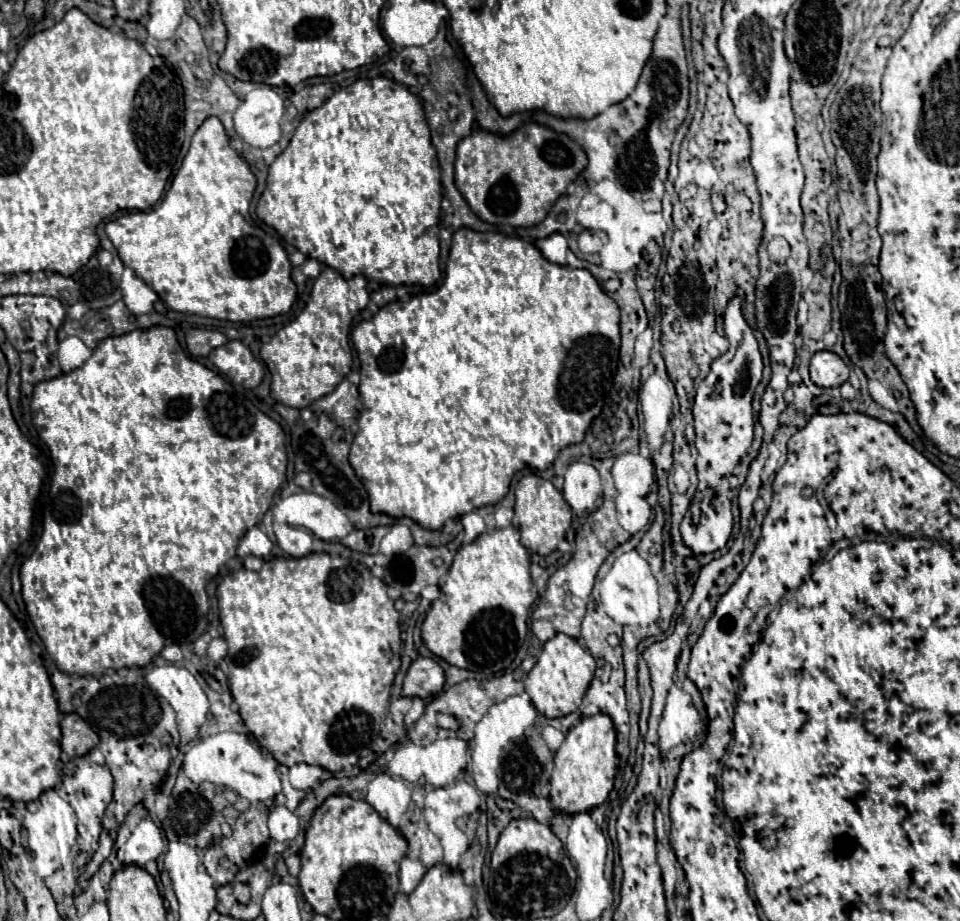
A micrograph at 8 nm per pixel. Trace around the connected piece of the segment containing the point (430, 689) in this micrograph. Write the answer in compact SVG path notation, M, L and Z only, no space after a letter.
M419 656L413 660L405 674L403 682L403 696L417 696L417 698L431 698L441 692L445 686L445 672L433 658Z

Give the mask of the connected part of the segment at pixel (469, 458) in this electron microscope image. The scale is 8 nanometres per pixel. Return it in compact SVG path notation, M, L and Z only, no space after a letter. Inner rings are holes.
M461 228L453 234L443 284L435 292L417 294L407 302L389 302L371 320L361 322L353 330L351 340L361 360L359 394L363 408L357 422L359 430L351 444L349 462L371 496L371 510L387 512L389 516L409 516L427 530L439 530L449 518L499 502L509 492L513 474L523 470L523 466L545 470L553 464L559 450L583 442L589 424L603 408L605 394L613 384L613 374L619 362L619 306L601 290L589 270L551 264L533 244L519 238Z

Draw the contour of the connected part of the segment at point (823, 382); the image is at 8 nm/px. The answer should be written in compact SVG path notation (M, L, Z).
M821 350L821 352L813 354L813 358L811 358L811 380L817 386L823 386L823 388L841 386L847 382L847 378L849 378L849 368L835 352Z

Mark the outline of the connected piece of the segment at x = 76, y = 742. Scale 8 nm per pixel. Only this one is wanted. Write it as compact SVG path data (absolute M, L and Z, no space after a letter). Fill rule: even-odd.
M75 712L65 714L61 722L61 748L67 756L85 756L99 744L99 736Z

